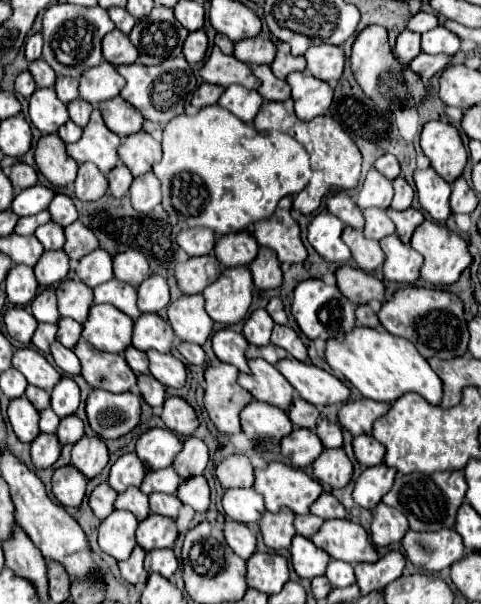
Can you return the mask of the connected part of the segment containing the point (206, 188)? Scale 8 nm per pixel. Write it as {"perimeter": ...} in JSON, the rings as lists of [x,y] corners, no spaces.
{"perimeter":[[[219,104],[201,108],[195,116],[181,114],[165,126],[163,158],[153,164],[153,172],[161,182],[163,208],[175,216],[183,228],[209,228],[217,236],[243,232],[249,224],[271,218],[281,198],[299,194],[311,180],[309,154],[289,130],[265,130],[259,134],[259,130],[247,126]]]}

